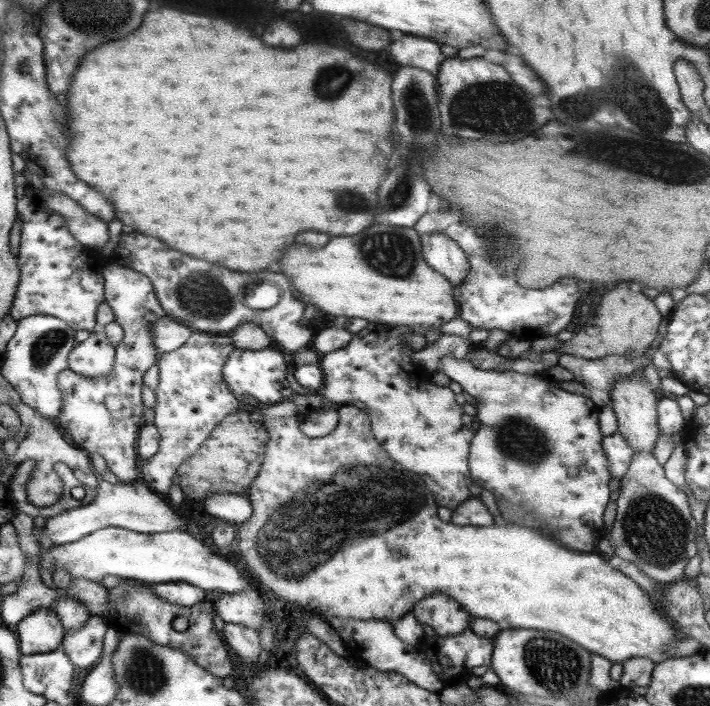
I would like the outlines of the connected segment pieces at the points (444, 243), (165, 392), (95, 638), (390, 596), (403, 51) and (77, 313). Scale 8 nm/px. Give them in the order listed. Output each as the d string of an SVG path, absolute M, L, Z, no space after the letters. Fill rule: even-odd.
M443 232L422 234L421 255L431 269L443 276L455 288L465 279L469 271L469 260L455 241Z
M191 330L191 335L180 347L157 355L159 383L155 387L152 409L159 448L150 459L141 461L138 470L139 481L162 498L166 497L177 467L197 451L223 417L237 409L238 400L227 388L221 374L233 349L233 342L227 334L212 335Z
M90 615L75 632L64 632L60 647L71 664L79 668L92 667L101 654L103 634L107 628L103 618Z
M352 404L349 405L341 405L338 406L336 409L338 414L338 422L335 424L335 428L327 434L327 436L322 436L319 438L307 438L307 436L301 433L298 427L299 419L295 417L275 417L275 418L264 418L263 419L263 426L265 430L267 430L268 439L267 445L265 445L265 455L263 455L263 462L259 467L259 472L255 479L251 482L251 485L248 485L248 490L245 496L248 498L249 503L251 504L252 514L243 522L241 525L236 526L236 544L235 550L237 553L241 555L241 559L245 561L244 568L241 569L242 572L246 575L246 577L253 582L254 586L265 586L272 590L275 595L281 596L283 600L287 600L287 603L296 604L296 606L300 606L303 610L306 611L306 614L319 616L325 619L330 619L331 616L334 618L340 618L341 620L361 620L361 621L369 621L369 620L378 620L383 619L384 622L388 624L393 624L396 622L397 619L402 618L407 612L413 608L413 604L415 602L419 602L421 598L425 598L425 596L432 595L433 592L441 592L441 594L447 594L447 596L451 596L455 602L459 602L463 608L465 608L465 612L469 612L471 616L477 616L477 618L489 618L489 620L493 620L493 622L503 622L503 620L507 620L507 624L511 626L511 628L529 628L529 630L549 630L549 632L557 632L557 634L561 634L561 636L565 636L565 638L569 638L569 640L573 640L575 644L579 644L579 646L583 646L585 650L589 650L589 652L593 652L593 654L597 654L597 656L603 656L603 658L607 658L609 662L612 664L622 663L625 660L629 660L631 658L654 658L661 655L661 652L667 652L669 650L669 646L673 644L675 640L679 639L678 632L674 629L674 626L667 622L665 615L660 614L659 610L656 608L656 604L654 603L654 598L649 597L643 589L641 589L632 579L629 579L626 575L623 575L619 571L619 569L615 567L611 567L607 560L602 559L601 557L593 554L593 553L583 553L583 552L575 552L570 551L566 548L561 548L561 546L557 546L557 544L553 544L551 540L547 540L547 538L541 538L537 532L533 532L531 528L525 528L525 526L485 526L485 528L473 528L473 526L453 526L453 524L445 524L445 522L441 522L439 518L437 518L437 514L435 514L435 510L437 510L437 506L435 506L435 502L433 502L433 496L431 496L431 492L425 488L425 484L419 479L419 476L413 474L413 472L407 470L403 470L403 467L400 467L399 464L393 462L391 458L388 457L388 454L381 448L381 444L377 440L375 440L372 432L371 432L371 424L370 419L368 416L358 409L354 407ZM291 562L297 562L297 566L299 568L289 568L289 564Z
M403 35L389 46L391 56L401 66L413 66L436 77L441 62L446 57L439 50L440 44L427 38Z
M29 183L14 187L16 196L16 216L21 218L20 240L18 246L17 266L19 266L19 283L13 297L13 304L9 314L15 324L23 317L41 314L43 316L54 316L62 320L71 330L96 329L97 306L104 301L104 281L102 268L107 259L97 253L94 248L79 244L72 236L63 218L49 210L43 200L39 200L37 192Z

